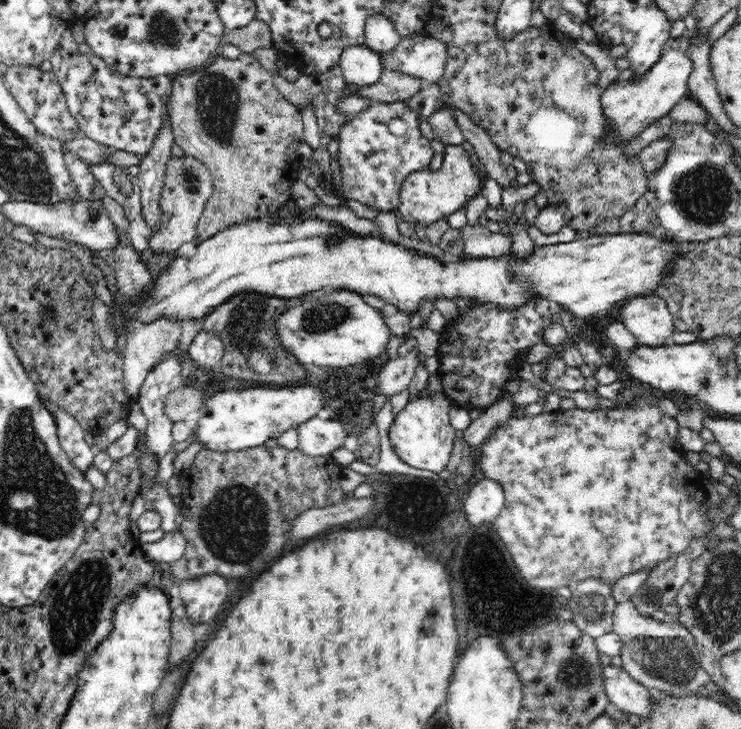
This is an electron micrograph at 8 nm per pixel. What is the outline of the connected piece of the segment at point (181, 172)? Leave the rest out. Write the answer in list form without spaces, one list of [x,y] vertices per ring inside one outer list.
[[[186,155],[182,158],[170,158],[165,170],[164,190],[160,194],[162,205],[162,228],[152,232],[150,250],[176,251],[182,244],[193,240],[198,218],[202,214],[207,200],[214,192],[214,181],[210,169],[201,161]]]

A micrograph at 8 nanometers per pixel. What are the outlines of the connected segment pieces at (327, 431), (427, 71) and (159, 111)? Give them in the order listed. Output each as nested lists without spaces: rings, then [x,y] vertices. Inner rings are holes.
[[[315,416],[296,429],[300,435],[299,454],[311,457],[330,456],[332,452],[344,448],[346,438],[349,437],[342,424]]]
[[[414,34],[406,36],[388,54],[382,54],[382,65],[415,76],[425,83],[438,83],[444,76],[448,43],[432,37]]]
[[[66,30],[60,38],[60,46],[52,53],[50,61],[53,73],[60,81],[67,107],[74,115],[81,134],[116,150],[125,150],[132,154],[144,155],[152,150],[165,120],[164,99],[169,94],[171,76],[133,77],[114,71],[102,58],[93,52],[90,55],[80,52],[71,30]]]

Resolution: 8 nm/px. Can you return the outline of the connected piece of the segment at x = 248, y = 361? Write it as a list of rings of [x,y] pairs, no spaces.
[[[240,292],[218,308],[212,308],[206,319],[200,323],[202,330],[214,331],[223,342],[224,354],[219,370],[230,377],[254,382],[275,382],[276,384],[304,385],[310,372],[297,361],[296,356],[280,341],[279,317],[290,311],[298,302],[306,302],[307,294],[300,298],[284,298],[260,292]]]

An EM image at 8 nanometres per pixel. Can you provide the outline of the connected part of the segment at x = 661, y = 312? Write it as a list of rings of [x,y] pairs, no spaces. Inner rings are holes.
[[[660,296],[633,298],[624,303],[620,310],[620,322],[638,340],[640,345],[664,346],[672,343],[675,332],[673,316],[668,311],[666,302]]]

